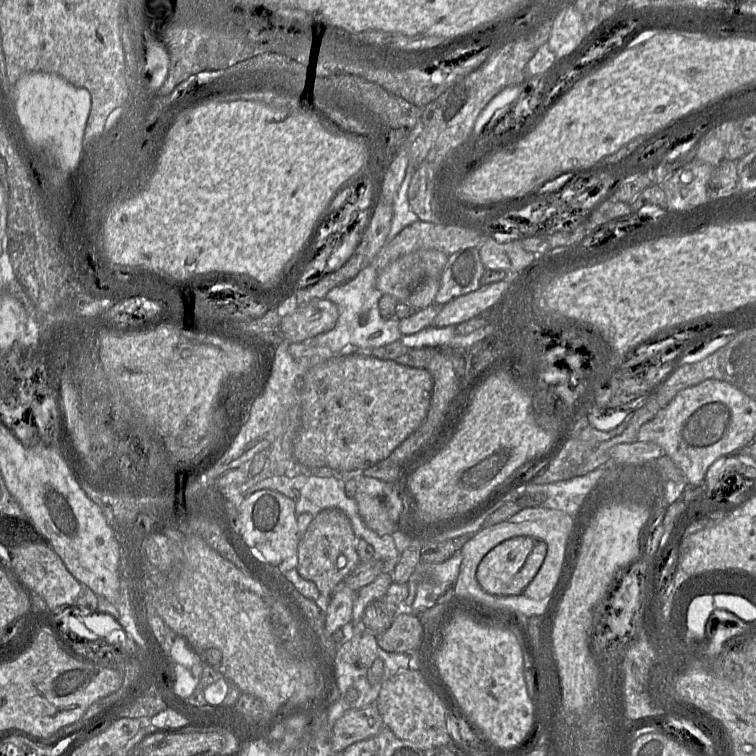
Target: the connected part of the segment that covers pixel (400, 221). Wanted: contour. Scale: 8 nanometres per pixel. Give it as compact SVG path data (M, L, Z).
M409 161L405 177L394 197L393 217L386 242L391 241L406 226L419 220L418 216L412 211L407 196L408 187L414 171L415 167Z

